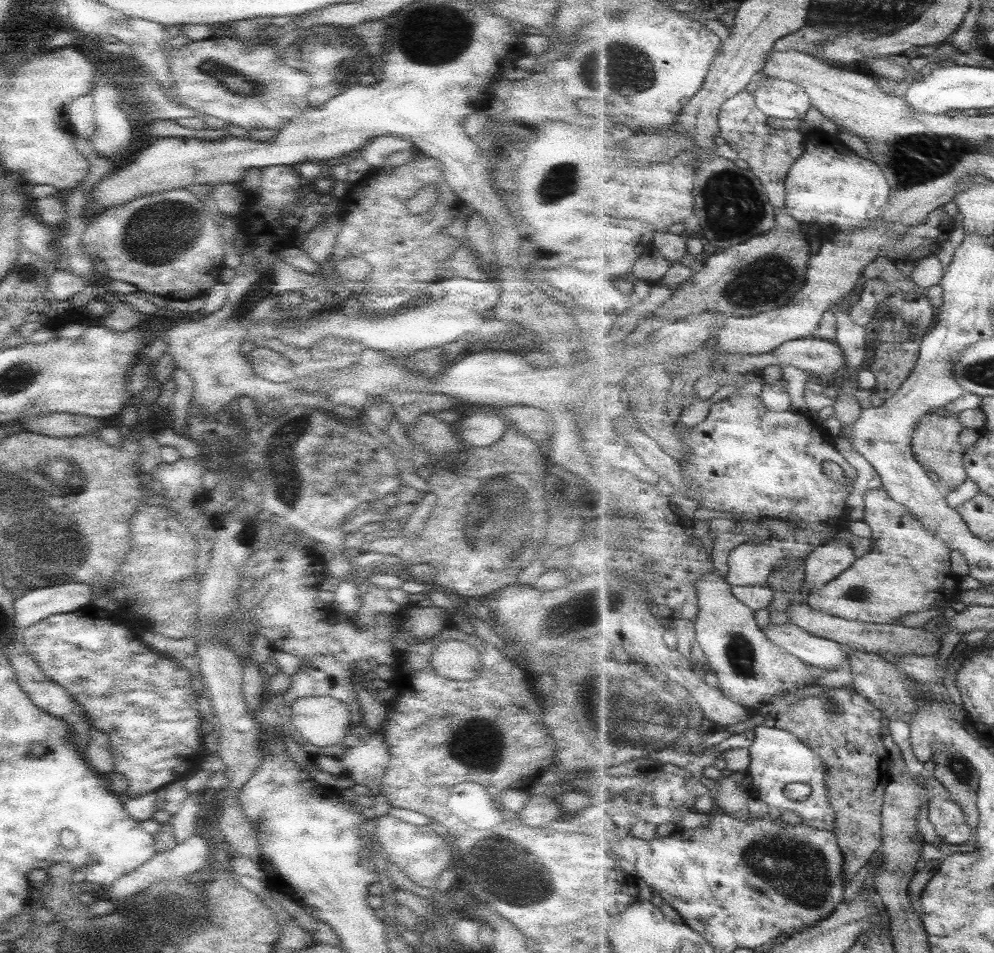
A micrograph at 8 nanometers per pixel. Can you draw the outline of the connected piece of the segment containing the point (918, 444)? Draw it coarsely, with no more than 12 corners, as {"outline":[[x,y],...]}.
{"outline":[[945,408],[916,430],[920,463],[947,493],[969,479],[960,415]]}

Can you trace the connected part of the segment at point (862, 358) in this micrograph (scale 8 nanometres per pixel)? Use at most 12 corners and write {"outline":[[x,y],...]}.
{"outline":[[846,299],[833,310],[834,339],[847,355],[847,370],[868,358],[868,331],[851,319]]}

